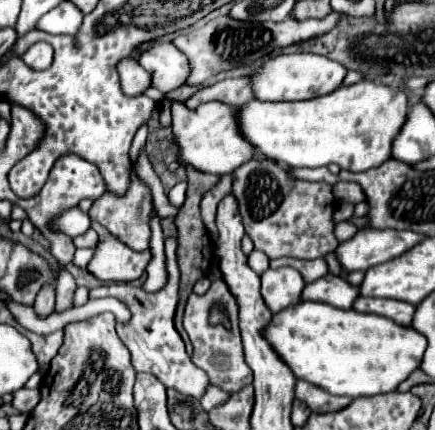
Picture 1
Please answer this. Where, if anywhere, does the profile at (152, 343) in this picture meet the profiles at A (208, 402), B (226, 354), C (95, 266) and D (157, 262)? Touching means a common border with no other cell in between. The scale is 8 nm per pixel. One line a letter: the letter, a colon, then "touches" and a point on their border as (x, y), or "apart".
A: touches (203, 392)
B: touches (200, 368)
C: touches (118, 282)
D: touches (164, 268)

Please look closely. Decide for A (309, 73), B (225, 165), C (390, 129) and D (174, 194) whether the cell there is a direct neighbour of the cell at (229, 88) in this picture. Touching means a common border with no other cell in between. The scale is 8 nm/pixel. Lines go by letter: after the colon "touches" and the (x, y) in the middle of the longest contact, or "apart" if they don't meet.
A: touches (249, 89)
B: touches (207, 102)
C: touches (245, 102)
D: apart

